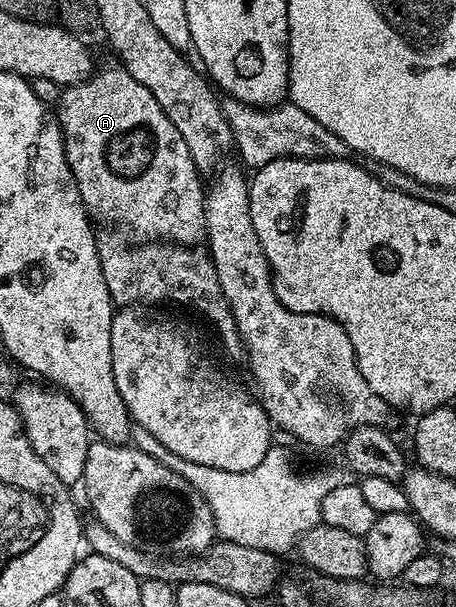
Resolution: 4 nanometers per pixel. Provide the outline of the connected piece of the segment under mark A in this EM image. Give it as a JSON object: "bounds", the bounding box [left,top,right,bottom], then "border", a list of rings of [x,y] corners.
{"bounds":[57,64,206,247],"border":[[[119,64],[107,66],[104,70],[102,67],[96,69],[95,73],[90,78],[85,79],[84,82],[66,87],[59,95],[57,117],[59,126],[63,130],[63,143],[65,144],[67,163],[73,172],[73,180],[77,180],[77,188],[81,192],[81,200],[92,219],[98,220],[100,218],[103,222],[116,222],[119,226],[128,226],[139,237],[136,238],[139,240],[162,240],[181,246],[198,247],[206,239],[205,182],[199,179],[202,178],[201,171],[193,164],[193,156],[189,152],[189,144],[185,144],[185,140],[181,140],[181,132],[177,132],[177,128],[173,128],[173,120],[169,120],[169,116],[165,116],[165,112],[161,112],[161,104],[157,104],[157,100],[153,100],[153,92],[149,92],[149,88],[145,88],[145,84],[137,84],[137,80],[133,80],[133,76],[129,74],[127,69],[124,69]]]}

